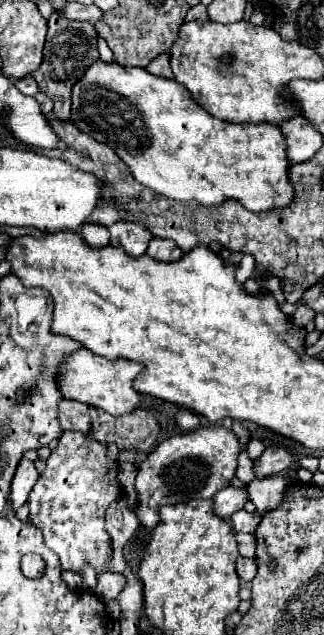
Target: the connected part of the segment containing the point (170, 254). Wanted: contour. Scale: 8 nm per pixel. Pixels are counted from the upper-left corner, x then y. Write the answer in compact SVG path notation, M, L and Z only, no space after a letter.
M153 238L149 242L149 248L147 248L147 254L155 260L161 260L161 262L175 262L183 256L183 250L173 242L173 240L163 240L163 238Z

